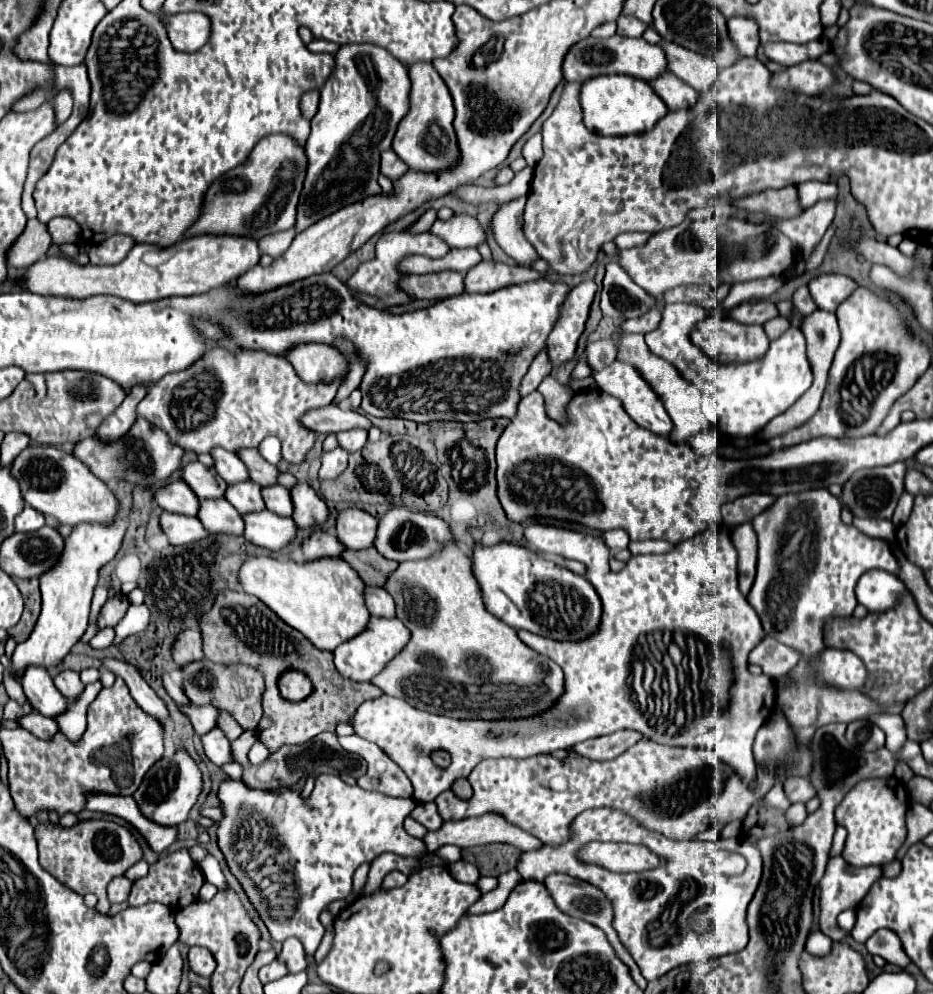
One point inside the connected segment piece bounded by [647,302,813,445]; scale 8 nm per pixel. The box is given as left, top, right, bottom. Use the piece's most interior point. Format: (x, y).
(739, 399)

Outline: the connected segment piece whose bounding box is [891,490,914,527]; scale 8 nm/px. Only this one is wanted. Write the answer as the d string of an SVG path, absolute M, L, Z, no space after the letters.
M906 490L899 499L891 521L895 526L901 526L907 522L914 504L914 496Z

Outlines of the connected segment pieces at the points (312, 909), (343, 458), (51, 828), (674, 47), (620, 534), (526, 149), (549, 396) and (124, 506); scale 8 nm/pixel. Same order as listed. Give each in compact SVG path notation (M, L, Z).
M319 776L313 794L307 800L293 790L281 794L251 790L241 780L229 778L221 782L219 798L225 816L219 822L217 836L219 848L225 854L231 872L243 884L247 896L267 924L271 938L277 942L283 942L289 936L299 938L309 958L315 954L325 932L323 924L319 922L319 914L333 900L355 900L351 896L351 878L363 862L373 862L383 852L395 852L403 858L423 858L427 854L425 842L409 836L403 828L403 820L413 810L413 800L365 792L359 786L345 784L339 776Z
M335 448L333 452L327 452L321 456L321 470L319 470L319 480L335 480L341 476L347 468L347 452L343 448Z
M105 818L81 820L71 828L51 822L37 824L35 836L39 842L41 866L77 894L83 896L87 892L93 892L99 898L97 902L99 912L109 912L109 900L105 888L111 882L111 878L125 874L127 868L131 868L135 862L143 858L143 850L137 838L131 834L131 830L127 826L121 826Z
M663 42L669 60L669 70L693 86L697 92L707 92L717 80L717 64L711 56L691 52L679 44Z
M619 528L619 530L607 530L607 532L603 532L603 540L607 542L607 546L611 550L621 550L621 548L627 548L629 534L623 528Z
M535 134L523 146L523 158L527 160L527 166L533 168L539 162L541 154L543 154L543 150L541 150L541 134Z
M547 376L541 386L537 388L543 398L545 398L545 410L547 410L547 416L553 418L555 422L559 424L567 424L567 404L571 402L571 398L575 396L575 392L569 388L569 386L563 386L559 384L557 380L553 380L551 376Z
M117 482L117 498L119 498L119 522L115 526L75 526L71 536L65 538L67 550L63 552L63 558L59 560L59 566L55 570L49 570L39 578L41 586L41 614L39 620L31 632L31 636L17 644L11 664L9 664L9 674L13 680L21 682L23 672L29 666L41 666L41 668L55 668L63 662L63 658L69 654L73 644L83 636L87 628L87 618L89 618L89 608L91 608L91 598L93 598L93 588L97 586L97 574L103 564L107 564L119 550L125 528L127 528L127 514L131 508L131 498L129 492L133 486L129 482Z

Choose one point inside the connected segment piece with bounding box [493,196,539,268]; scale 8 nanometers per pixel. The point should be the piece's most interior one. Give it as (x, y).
(508, 222)

